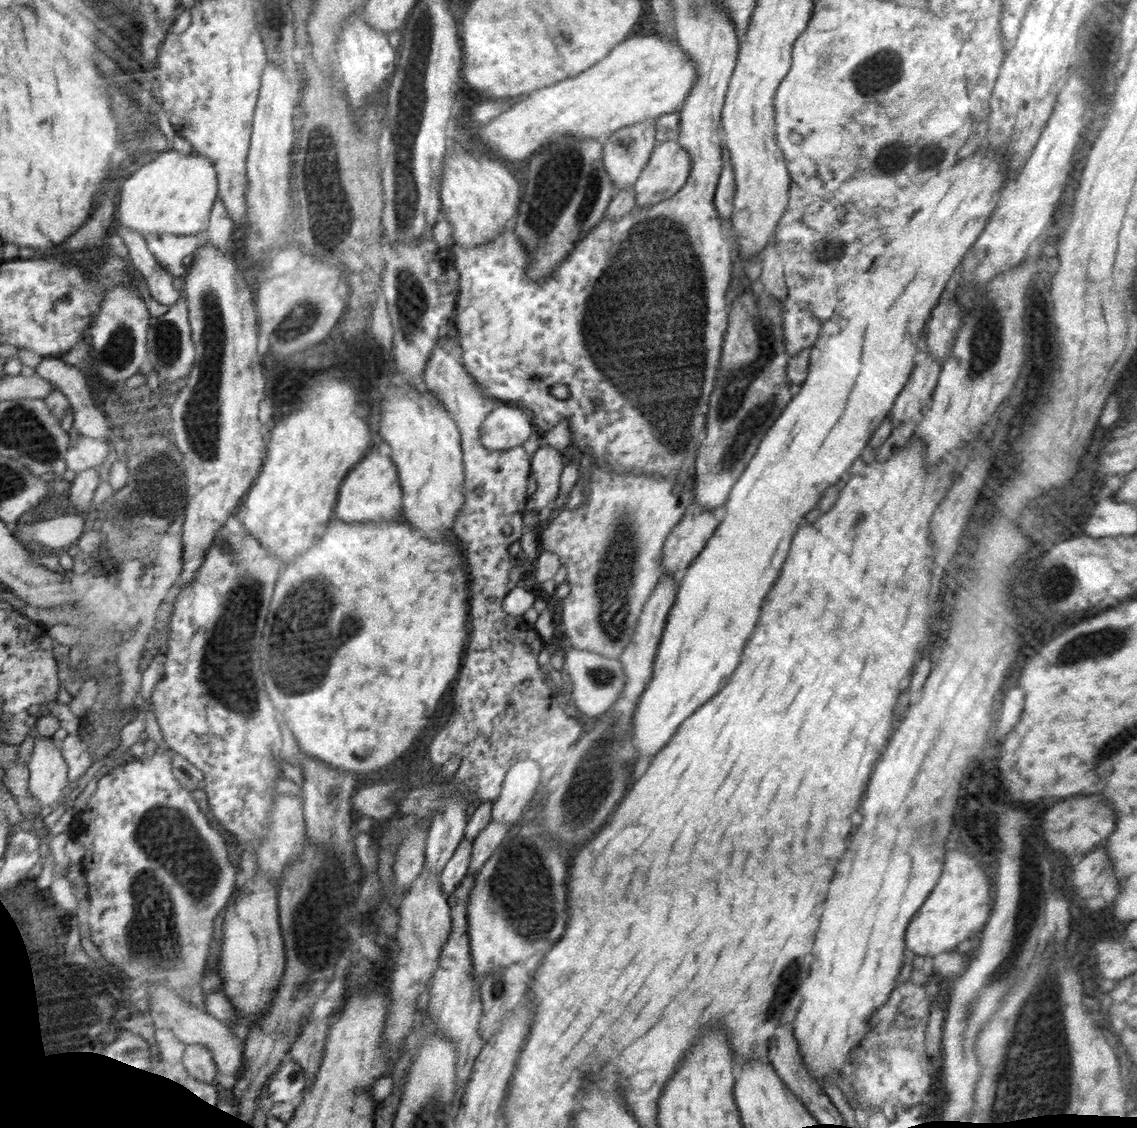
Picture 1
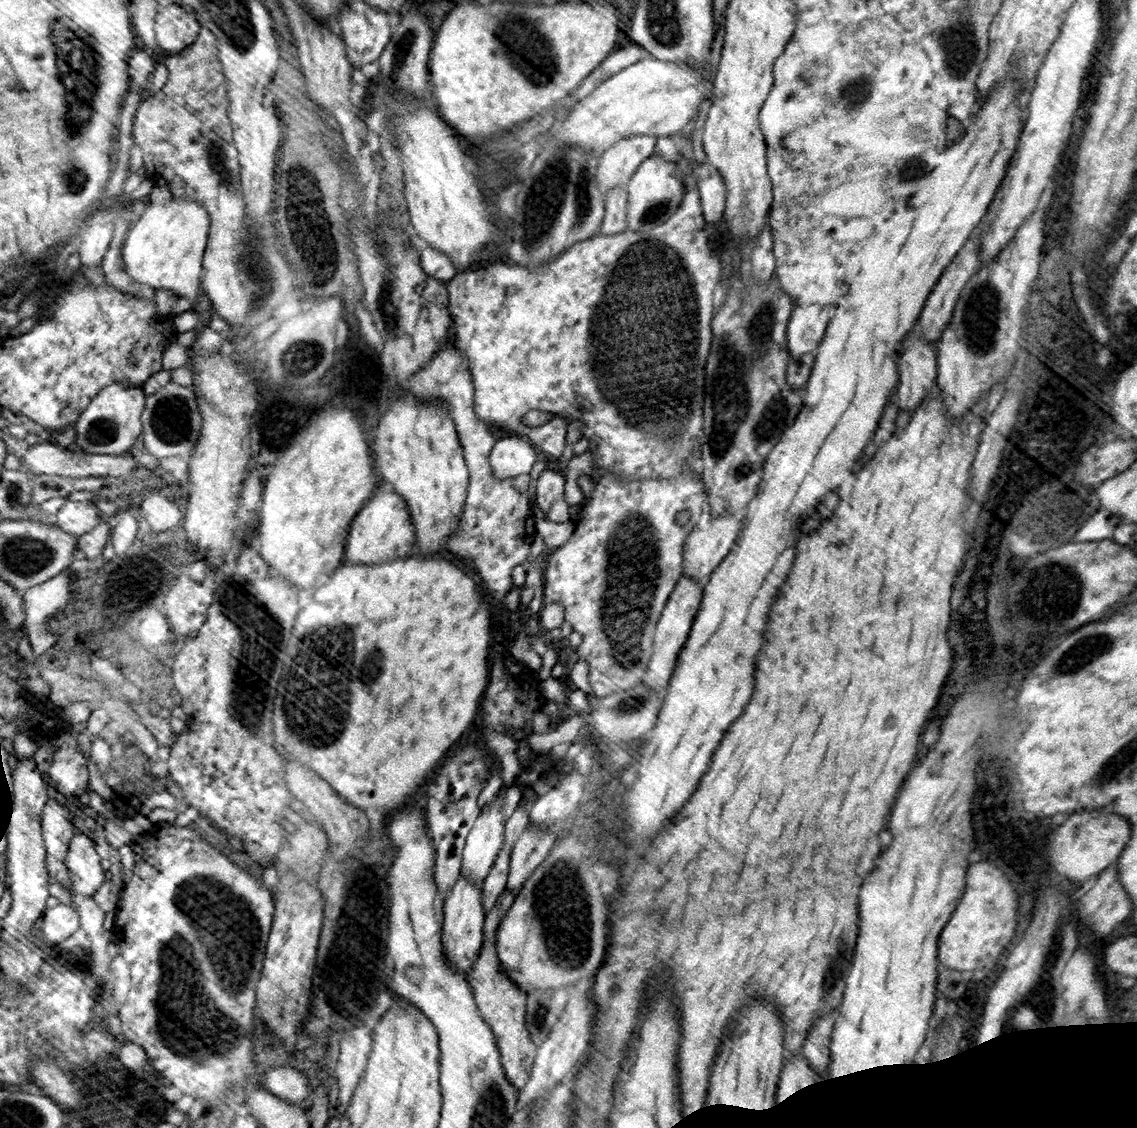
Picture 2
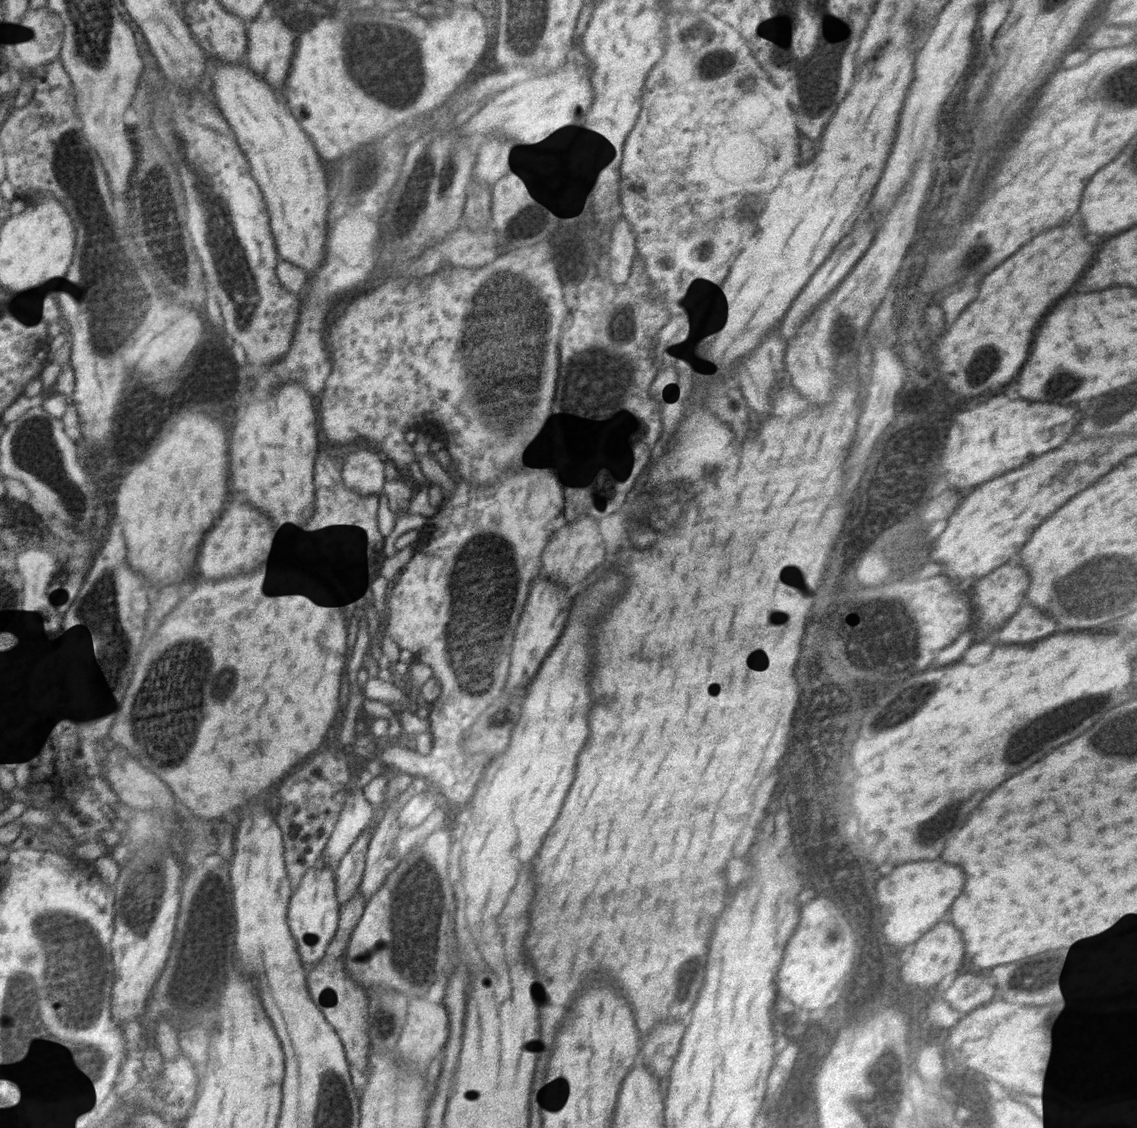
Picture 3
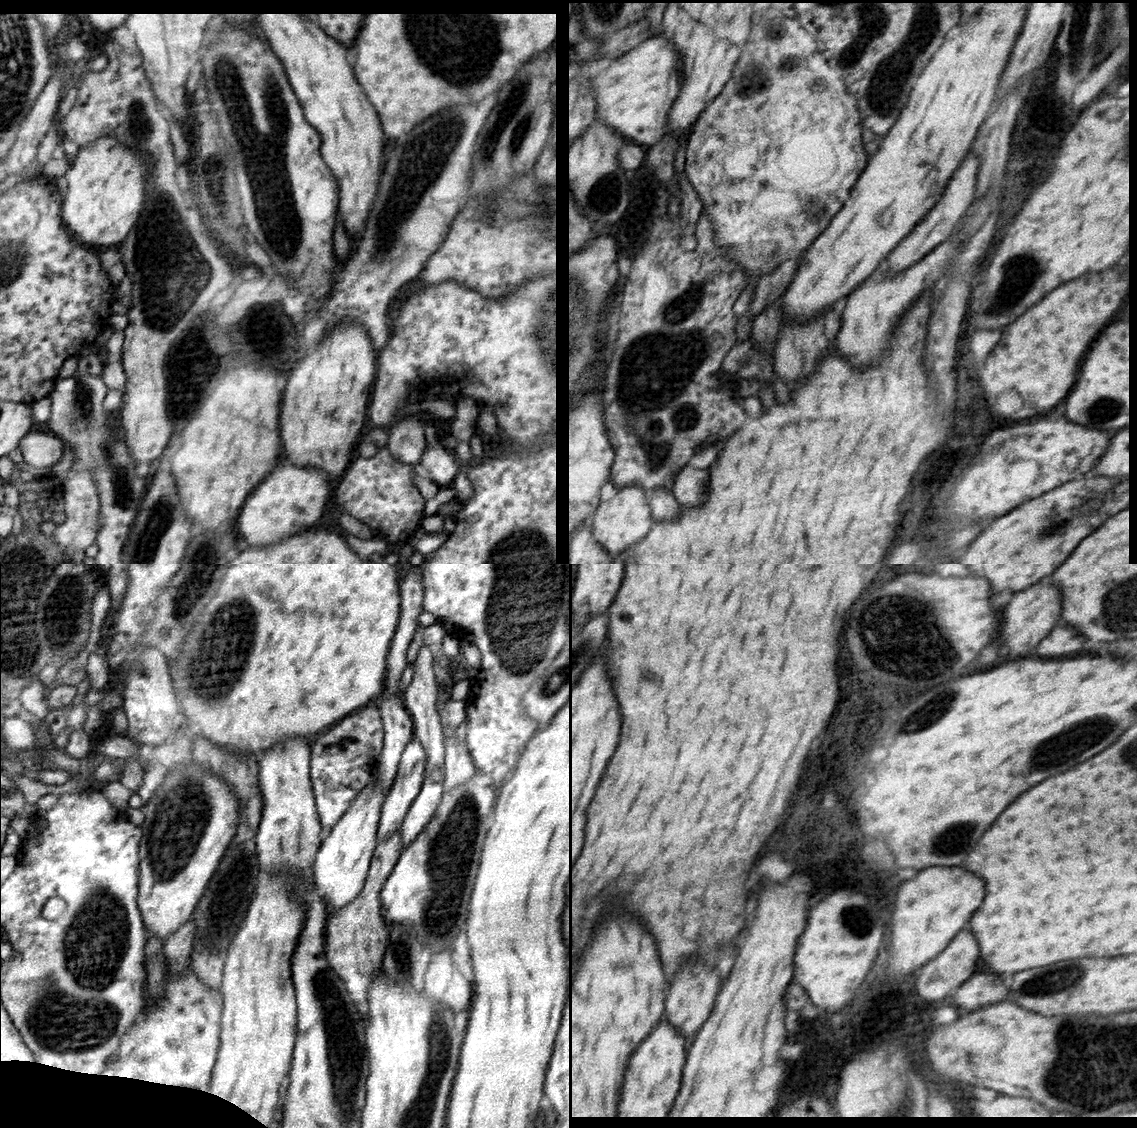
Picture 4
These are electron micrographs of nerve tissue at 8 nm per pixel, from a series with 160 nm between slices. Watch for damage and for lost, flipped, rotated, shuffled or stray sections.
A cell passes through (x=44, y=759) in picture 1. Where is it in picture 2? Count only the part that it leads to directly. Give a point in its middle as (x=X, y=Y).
(x=84, y=866)

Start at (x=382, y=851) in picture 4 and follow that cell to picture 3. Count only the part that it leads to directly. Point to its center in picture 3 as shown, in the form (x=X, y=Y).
(x=344, y=1003)

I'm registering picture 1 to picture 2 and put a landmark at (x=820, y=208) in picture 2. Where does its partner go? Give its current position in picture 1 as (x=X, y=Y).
(x=834, y=187)

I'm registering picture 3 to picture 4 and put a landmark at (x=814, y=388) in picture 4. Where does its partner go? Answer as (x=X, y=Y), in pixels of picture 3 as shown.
(x=759, y=385)

